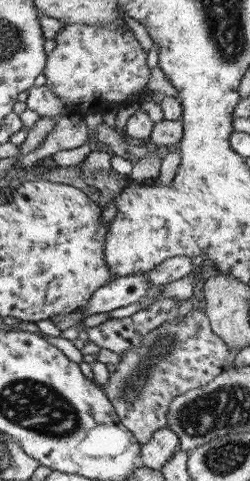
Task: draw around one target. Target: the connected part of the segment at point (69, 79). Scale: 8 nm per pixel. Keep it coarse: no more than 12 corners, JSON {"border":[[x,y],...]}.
{"border":[[69,24],[43,75],[85,117],[148,89],[131,29]]}

